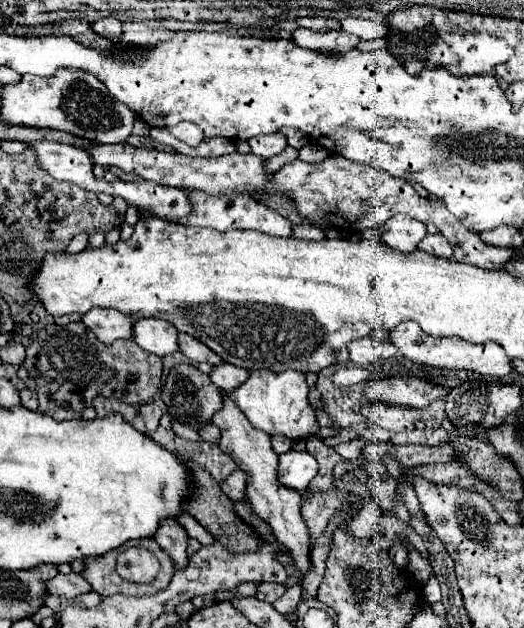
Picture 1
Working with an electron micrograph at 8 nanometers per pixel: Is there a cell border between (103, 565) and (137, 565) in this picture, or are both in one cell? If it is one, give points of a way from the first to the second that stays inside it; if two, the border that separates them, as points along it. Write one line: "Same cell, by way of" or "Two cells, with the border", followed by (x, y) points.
Two cells, with the border (120, 550), (119, 556), (117, 557), (118, 574), (125, 581), (128, 582), (147, 583)

